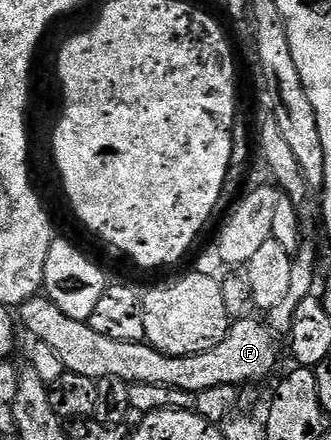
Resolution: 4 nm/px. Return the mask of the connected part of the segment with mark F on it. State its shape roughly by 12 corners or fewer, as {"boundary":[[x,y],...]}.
{"boundary":[[47,296],[18,307],[19,325],[65,370],[194,395],[260,382],[277,335],[235,319],[222,344],[170,356],[110,340]]}

